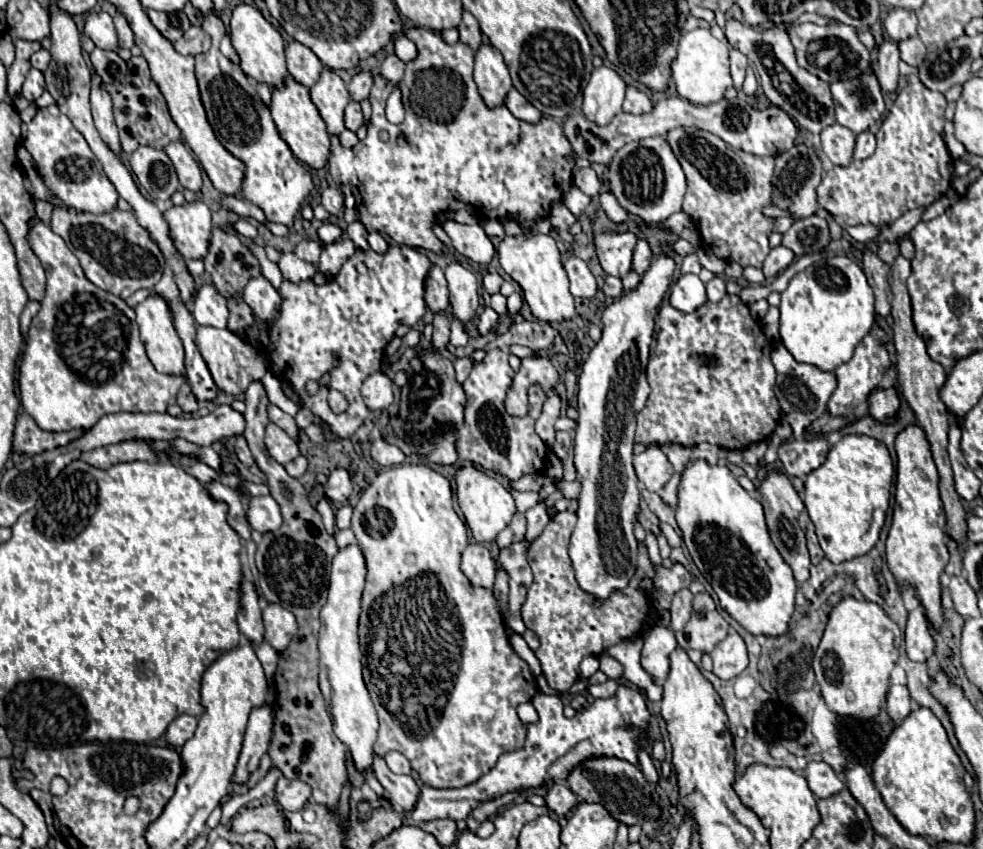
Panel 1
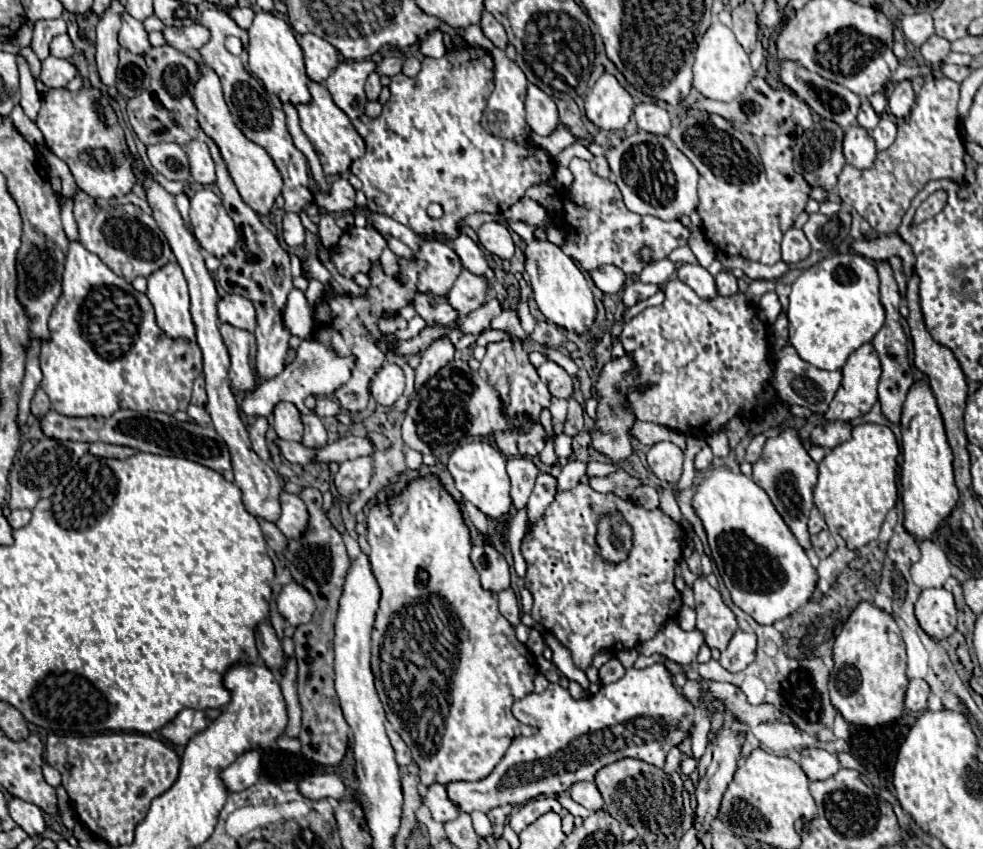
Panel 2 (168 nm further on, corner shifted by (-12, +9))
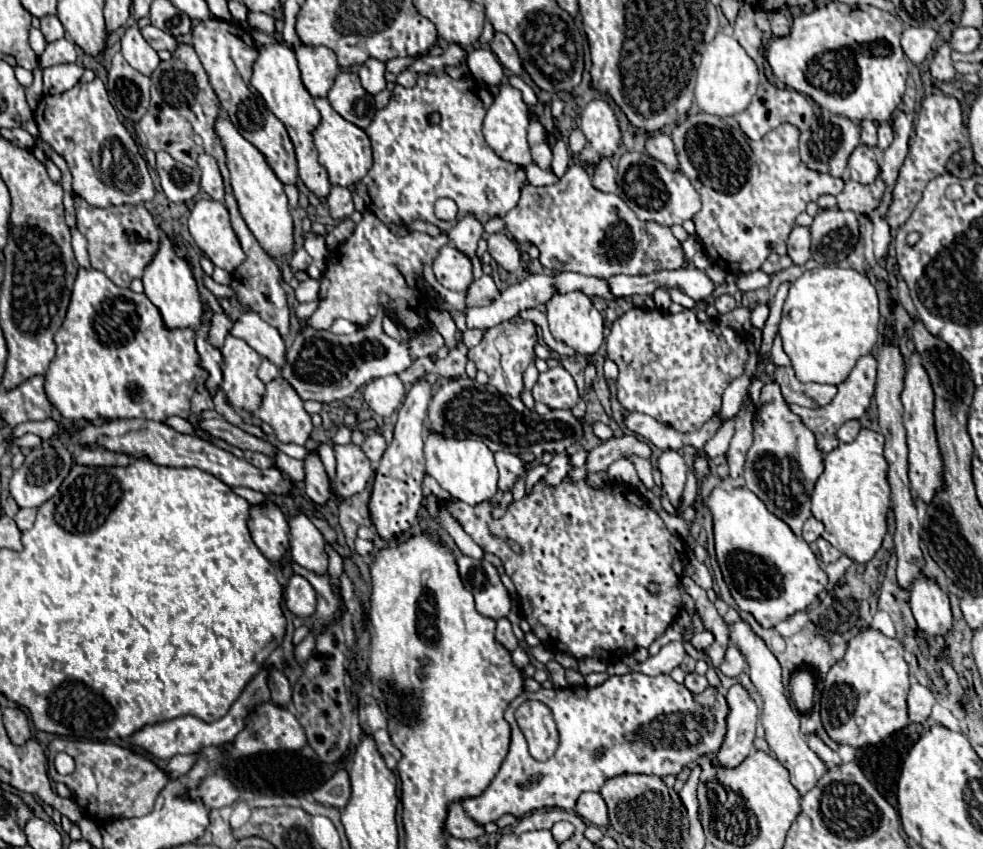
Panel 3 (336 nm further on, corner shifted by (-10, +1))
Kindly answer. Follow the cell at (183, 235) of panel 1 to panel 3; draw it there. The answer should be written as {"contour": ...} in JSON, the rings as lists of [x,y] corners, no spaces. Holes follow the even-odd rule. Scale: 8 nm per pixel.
{"contour":[[[208,198],[198,200],[192,206],[188,228],[196,246],[214,262],[214,266],[234,272],[244,260],[244,252],[228,222],[228,210],[222,202]]]}

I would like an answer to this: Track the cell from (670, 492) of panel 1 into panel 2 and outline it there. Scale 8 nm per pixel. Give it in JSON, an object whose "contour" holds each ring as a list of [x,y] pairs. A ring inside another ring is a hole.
{"contour":[[[704,446],[704,448],[696,454],[696,458],[694,458],[694,466],[696,466],[696,470],[706,470],[706,468],[710,466],[712,458],[714,458],[712,450],[710,450],[708,446]]]}

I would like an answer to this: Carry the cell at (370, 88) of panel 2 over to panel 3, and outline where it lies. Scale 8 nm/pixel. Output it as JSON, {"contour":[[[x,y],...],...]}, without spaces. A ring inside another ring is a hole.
{"contour":[[[368,60],[366,64],[362,64],[360,68],[360,80],[366,92],[370,92],[372,96],[382,92],[386,88],[386,80],[384,80],[384,62],[380,60]]]}

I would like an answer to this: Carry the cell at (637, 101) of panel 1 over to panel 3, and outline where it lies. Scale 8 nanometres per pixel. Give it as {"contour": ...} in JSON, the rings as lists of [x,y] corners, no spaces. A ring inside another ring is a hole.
{"contour":[[[658,130],[654,134],[648,134],[646,152],[650,156],[654,156],[656,160],[662,160],[668,168],[678,168],[678,160],[676,160],[676,154],[674,154],[674,142],[662,130]]]}

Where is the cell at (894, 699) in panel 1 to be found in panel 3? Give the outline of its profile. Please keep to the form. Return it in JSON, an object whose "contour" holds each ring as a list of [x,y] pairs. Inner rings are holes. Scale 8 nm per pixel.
{"contour":[[[912,684],[910,686],[910,694],[908,694],[908,716],[912,722],[926,722],[926,718],[930,716],[930,710],[932,706],[936,704],[936,698],[934,694],[920,686],[920,684]]]}

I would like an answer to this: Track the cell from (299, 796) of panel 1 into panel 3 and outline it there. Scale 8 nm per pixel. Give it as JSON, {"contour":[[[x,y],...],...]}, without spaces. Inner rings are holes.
{"contour":[[[338,770],[326,784],[312,792],[314,800],[320,804],[328,804],[334,808],[344,808],[350,798],[350,782],[346,770]]]}

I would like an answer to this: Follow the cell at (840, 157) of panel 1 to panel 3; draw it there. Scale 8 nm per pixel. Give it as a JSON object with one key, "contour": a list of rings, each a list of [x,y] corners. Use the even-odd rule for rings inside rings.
{"contour":[[[860,144],[858,148],[854,148],[854,152],[848,158],[848,170],[852,180],[860,184],[872,184],[880,174],[880,168],[876,162],[876,150],[866,144]]]}

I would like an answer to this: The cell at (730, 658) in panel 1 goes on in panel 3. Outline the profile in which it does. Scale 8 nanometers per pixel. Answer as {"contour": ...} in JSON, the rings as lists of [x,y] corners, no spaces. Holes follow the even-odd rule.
{"contour":[[[730,642],[726,650],[726,660],[720,664],[720,672],[726,674],[728,678],[736,678],[744,672],[744,666],[746,666],[746,656],[734,642]]]}

